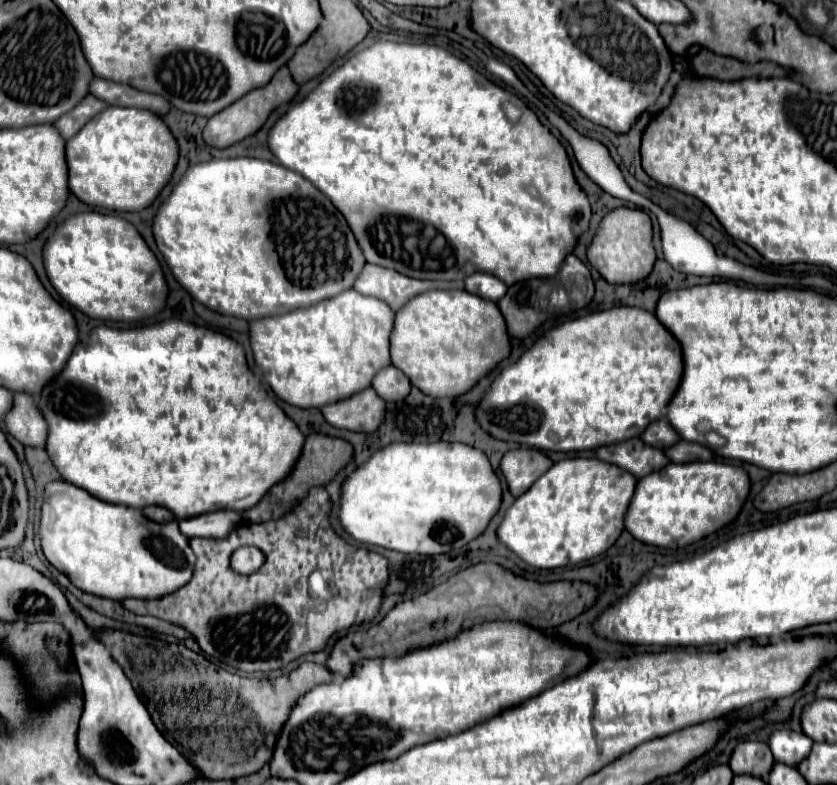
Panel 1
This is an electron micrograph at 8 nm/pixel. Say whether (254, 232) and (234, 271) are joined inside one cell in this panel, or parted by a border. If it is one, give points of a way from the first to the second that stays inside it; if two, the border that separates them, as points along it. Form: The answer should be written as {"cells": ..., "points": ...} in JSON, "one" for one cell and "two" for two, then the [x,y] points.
{"cells":"one","points":[[244,262]]}

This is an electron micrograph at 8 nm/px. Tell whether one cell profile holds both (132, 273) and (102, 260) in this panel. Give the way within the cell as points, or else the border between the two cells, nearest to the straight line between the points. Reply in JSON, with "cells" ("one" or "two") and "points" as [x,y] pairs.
{"cells":"one","points":[[108,274]]}

